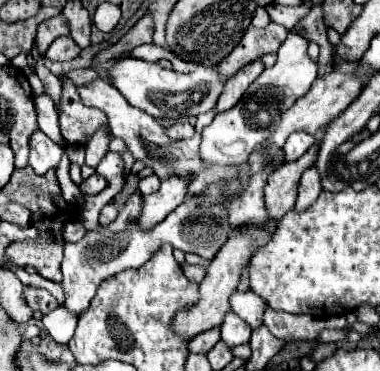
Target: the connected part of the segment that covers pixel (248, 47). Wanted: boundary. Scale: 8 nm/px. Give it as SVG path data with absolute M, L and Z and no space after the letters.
M273 21L263 29L249 27L237 49L233 49L233 53L229 53L229 57L225 57L225 61L217 65L221 81L231 79L241 67L263 57L265 53L275 53L279 45L285 41L285 37L287 29L283 29L283 25L277 25Z

